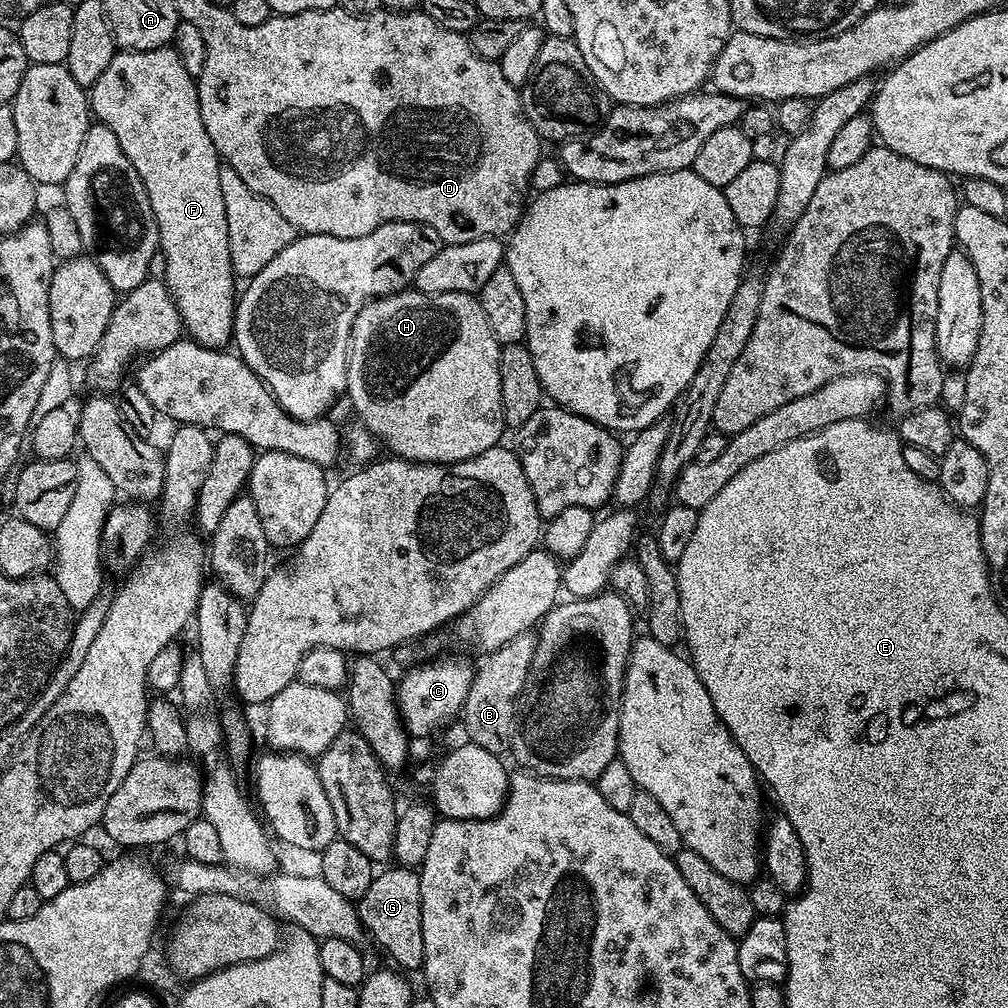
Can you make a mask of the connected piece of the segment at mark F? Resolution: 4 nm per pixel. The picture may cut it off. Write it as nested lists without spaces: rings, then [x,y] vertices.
[[[155,48],[154,50],[142,50],[141,52],[117,51],[116,57],[106,66],[102,78],[94,82],[90,89],[90,112],[99,123],[110,126],[114,130],[126,158],[130,158],[130,166],[138,170],[138,178],[142,178],[142,186],[146,190],[146,198],[150,198],[150,210],[154,210],[154,218],[158,226],[158,238],[160,246],[158,251],[165,256],[166,270],[163,281],[167,284],[170,294],[180,311],[180,317],[184,323],[187,335],[204,348],[223,349],[224,344],[233,339],[236,327],[236,306],[238,303],[237,277],[232,271],[230,238],[227,237],[227,220],[225,203],[222,200],[221,183],[218,182],[219,170],[222,165],[220,155],[216,152],[214,142],[210,142],[210,134],[206,134],[206,126],[202,126],[202,110],[198,106],[198,90],[193,76],[186,74],[186,66],[182,66],[182,58],[178,58],[175,48]]]

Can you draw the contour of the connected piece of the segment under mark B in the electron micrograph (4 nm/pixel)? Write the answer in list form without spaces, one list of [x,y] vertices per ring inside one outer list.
[[[531,631],[524,632],[487,653],[483,657],[485,660],[475,665],[472,685],[462,709],[462,721],[471,743],[499,756],[511,749],[512,734],[518,723],[516,703],[519,700],[521,703],[522,693],[529,687],[537,643],[537,637]]]

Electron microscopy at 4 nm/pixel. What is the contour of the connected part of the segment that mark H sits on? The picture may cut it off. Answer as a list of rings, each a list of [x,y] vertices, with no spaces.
[[[405,290],[393,296],[378,296],[369,299],[364,309],[354,318],[350,330],[350,342],[346,354],[346,400],[352,403],[356,411],[355,419],[370,430],[381,445],[389,448],[393,457],[401,460],[412,460],[416,464],[457,464],[463,460],[474,458],[486,450],[497,447],[506,433],[504,415],[502,414],[502,378],[500,377],[501,345],[494,338],[494,330],[490,330],[490,322],[486,322],[486,314],[482,314],[482,306],[475,295],[467,292],[454,294],[434,294],[427,296],[425,292]]]

